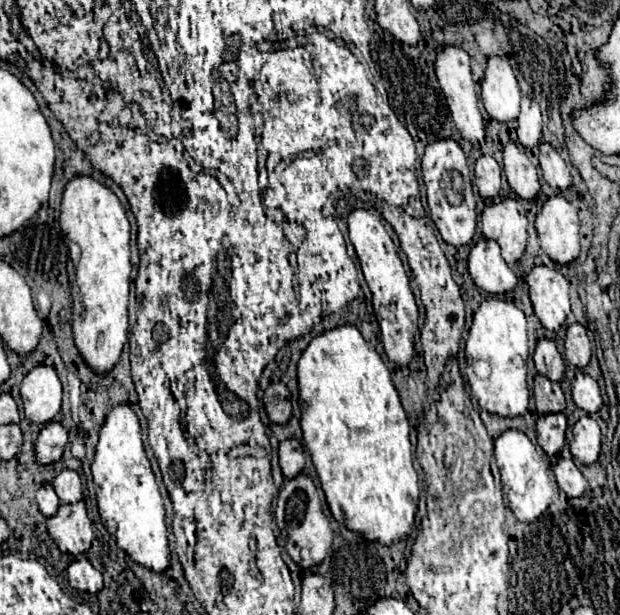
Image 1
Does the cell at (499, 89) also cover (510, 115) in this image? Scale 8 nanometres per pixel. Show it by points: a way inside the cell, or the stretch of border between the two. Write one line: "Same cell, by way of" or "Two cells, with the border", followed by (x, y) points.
Same cell, by way of (508, 101)

